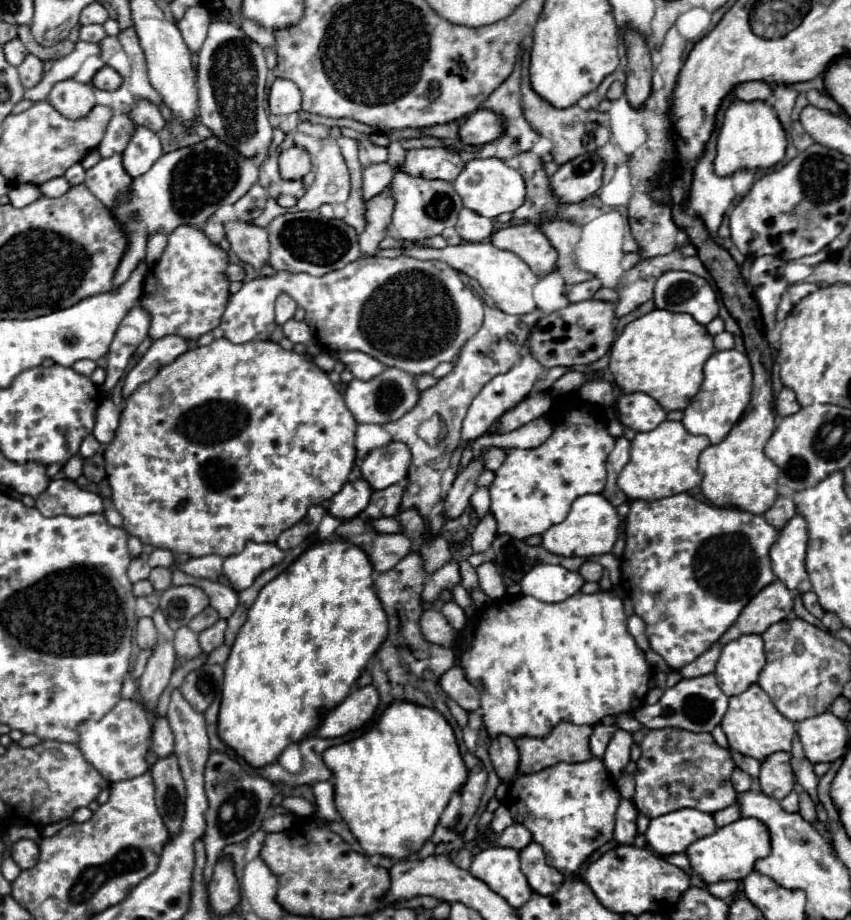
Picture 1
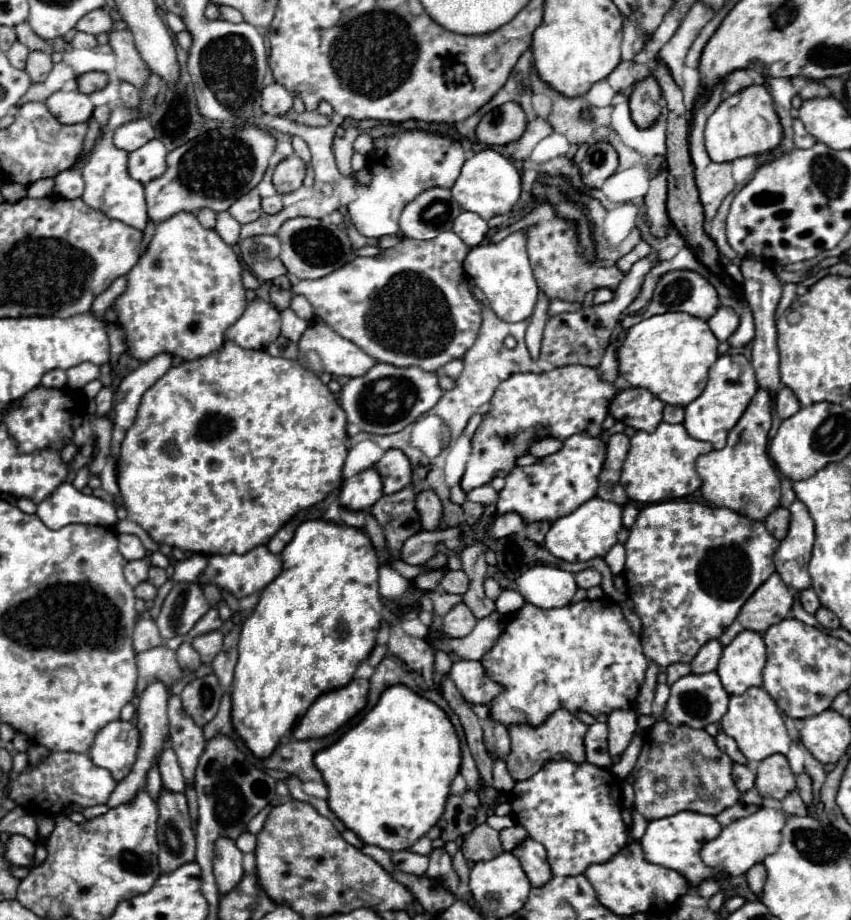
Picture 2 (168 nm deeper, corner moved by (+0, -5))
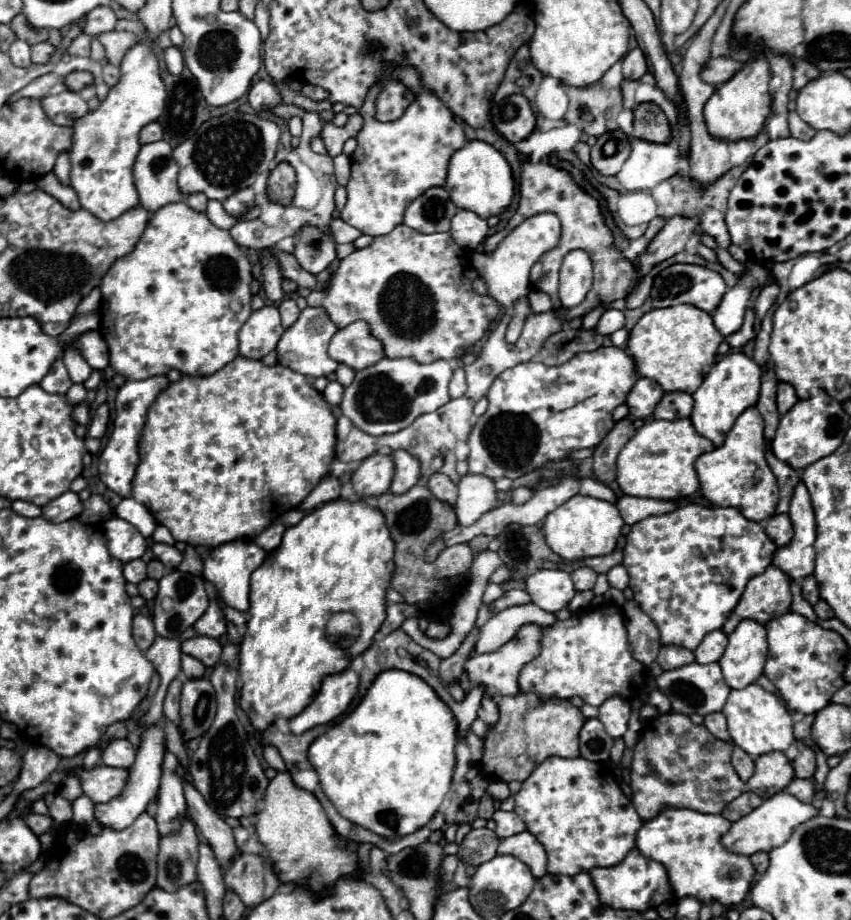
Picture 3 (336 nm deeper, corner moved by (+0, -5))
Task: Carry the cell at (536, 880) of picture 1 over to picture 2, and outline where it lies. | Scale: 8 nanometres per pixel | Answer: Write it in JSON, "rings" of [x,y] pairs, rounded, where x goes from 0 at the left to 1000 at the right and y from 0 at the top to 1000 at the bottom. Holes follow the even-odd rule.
{"rings":[[[619,910],[610,921],[605,921],[603,929],[610,934],[610,938],[626,964],[638,964],[650,953],[647,942],[643,938],[640,921],[636,916],[626,914],[624,910]]]}

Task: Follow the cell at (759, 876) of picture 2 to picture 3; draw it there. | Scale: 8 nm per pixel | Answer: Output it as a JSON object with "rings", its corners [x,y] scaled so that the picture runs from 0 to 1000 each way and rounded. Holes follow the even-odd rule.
{"rings":[[[899,925],[885,927],[885,929],[882,929],[882,938],[885,938],[885,942],[890,945],[890,949],[894,951],[894,949],[899,949],[899,945],[904,942],[904,929],[901,929]]]}

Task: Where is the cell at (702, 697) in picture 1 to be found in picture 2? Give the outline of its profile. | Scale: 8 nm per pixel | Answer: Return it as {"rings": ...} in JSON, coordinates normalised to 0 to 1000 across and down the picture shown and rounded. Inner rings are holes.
{"rings":[[[840,729],[828,734],[805,734],[791,742],[788,758],[777,779],[796,790],[807,788],[812,792],[828,792],[831,788],[847,784],[847,779],[854,775],[854,764],[857,764],[857,753],[850,749],[845,734]]]}

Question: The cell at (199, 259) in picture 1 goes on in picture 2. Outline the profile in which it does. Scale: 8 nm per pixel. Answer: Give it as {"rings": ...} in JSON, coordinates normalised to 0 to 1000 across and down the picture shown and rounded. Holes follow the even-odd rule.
{"rings":[[[210,232],[184,245],[182,255],[163,282],[163,286],[149,297],[149,314],[135,327],[135,338],[140,340],[140,351],[147,358],[152,384],[173,392],[189,382],[215,390],[231,390],[255,382],[264,371],[264,358],[281,347],[286,340],[288,312],[283,308],[283,286],[267,264],[255,255],[255,251],[241,249],[227,232]]]}

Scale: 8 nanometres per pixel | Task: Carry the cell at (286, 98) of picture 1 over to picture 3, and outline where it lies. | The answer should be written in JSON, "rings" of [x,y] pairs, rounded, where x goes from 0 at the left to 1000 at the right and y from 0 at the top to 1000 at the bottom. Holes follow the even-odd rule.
{"rings":[[[300,88],[295,92],[290,105],[293,105],[293,114],[300,121],[316,121],[330,112],[330,103],[325,101],[323,92],[316,88]]]}

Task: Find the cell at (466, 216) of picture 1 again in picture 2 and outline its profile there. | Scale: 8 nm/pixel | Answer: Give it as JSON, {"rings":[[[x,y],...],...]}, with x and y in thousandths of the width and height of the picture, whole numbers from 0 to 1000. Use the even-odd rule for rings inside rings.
{"rings":[[[544,229],[532,242],[532,253],[537,253],[549,268],[561,268],[572,260],[575,247],[572,240],[565,238],[563,234],[553,229]]]}

